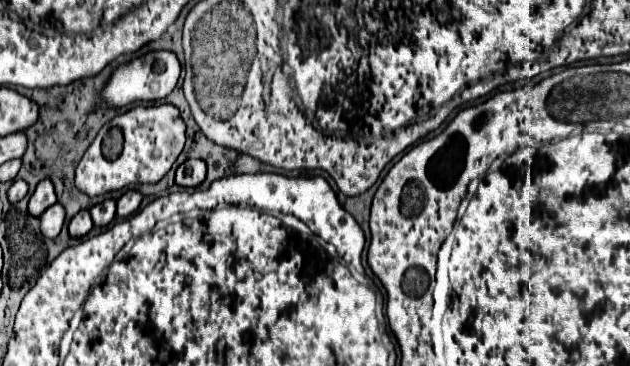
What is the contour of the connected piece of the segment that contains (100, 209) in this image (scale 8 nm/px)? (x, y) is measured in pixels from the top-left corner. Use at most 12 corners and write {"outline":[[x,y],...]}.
{"outline":[[116,200],[90,208],[94,226],[108,226],[116,218]]}

